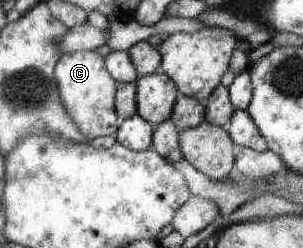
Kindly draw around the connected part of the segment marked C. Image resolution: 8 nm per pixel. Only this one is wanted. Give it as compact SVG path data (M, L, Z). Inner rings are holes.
M96 49L90 51L74 51L64 54L56 64L55 77L59 83L60 97L71 113L71 117L79 123L80 130L88 142L105 135L115 136L122 123L115 109L115 93L118 82L110 74L104 59Z

